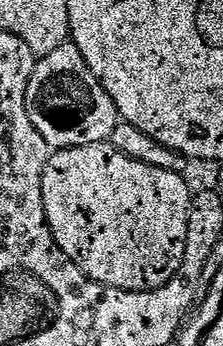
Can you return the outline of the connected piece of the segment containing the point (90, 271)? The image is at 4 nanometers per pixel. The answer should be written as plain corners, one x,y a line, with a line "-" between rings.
110,143
93,144
92,146
80,146
79,148
60,148
51,155
44,170
42,179
42,197
44,198
44,210
46,221
52,230
54,240
68,254
76,266
86,275
87,280
94,280
97,284
103,284
109,288
119,288
129,292
150,292
153,288
162,288
180,270
182,259
186,253
186,239
188,238
188,218
190,217
190,201
192,195
180,172
172,170
160,170
156,166
148,166
144,162
136,162
124,154
120,154

